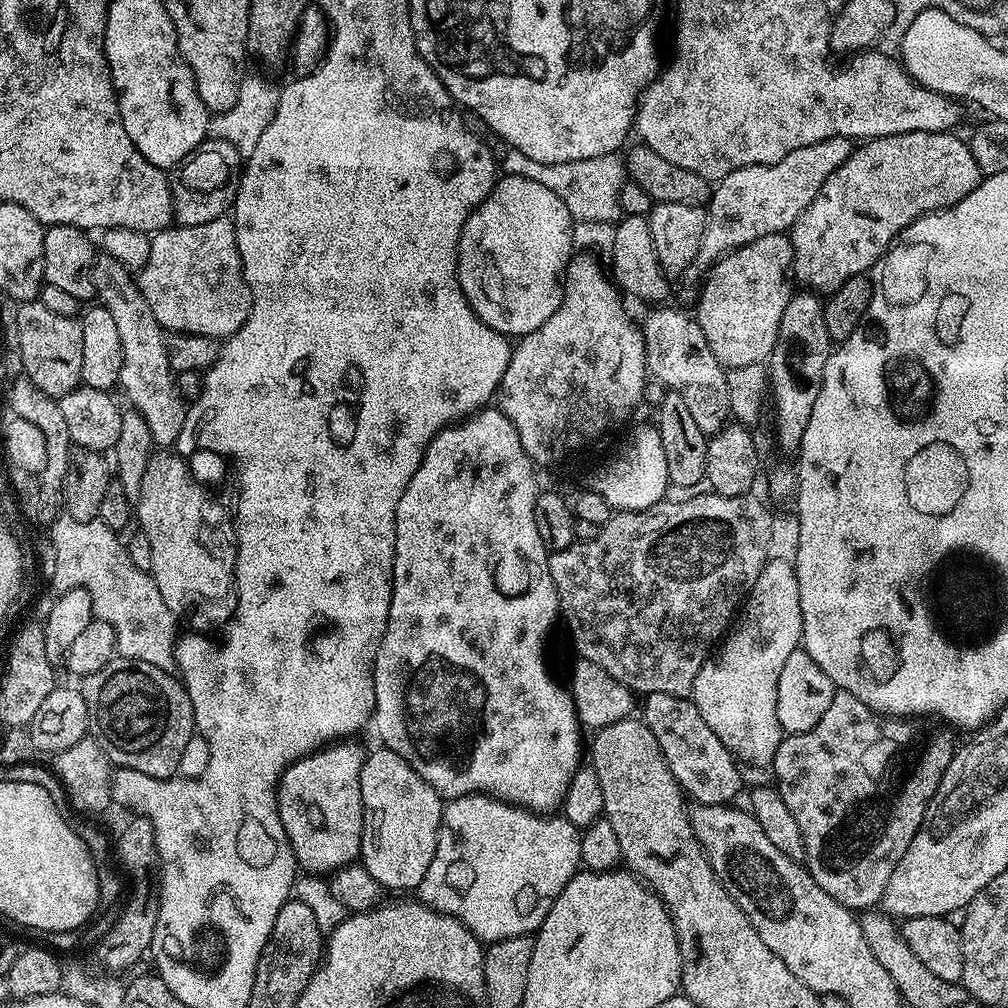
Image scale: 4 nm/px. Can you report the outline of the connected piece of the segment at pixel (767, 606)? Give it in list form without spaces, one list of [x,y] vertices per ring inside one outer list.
[[[769,560],[764,565],[762,574],[748,591],[730,631],[723,637],[714,658],[704,661],[702,670],[698,670],[698,678],[694,678],[691,701],[696,705],[698,714],[706,718],[706,726],[718,734],[732,755],[741,765],[753,764],[756,768],[767,769],[771,765],[774,754],[782,739],[776,703],[778,702],[778,674],[782,674],[782,666],[794,650],[801,647],[804,638],[802,630],[802,606],[798,598],[798,578],[796,566],[791,560]]]

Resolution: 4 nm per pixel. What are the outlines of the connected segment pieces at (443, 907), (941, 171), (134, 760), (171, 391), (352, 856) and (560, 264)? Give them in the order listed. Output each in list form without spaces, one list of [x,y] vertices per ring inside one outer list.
[[[483,794],[458,796],[449,799],[444,804],[444,813],[440,819],[440,829],[438,830],[438,846],[434,850],[430,870],[426,870],[426,874],[420,883],[418,899],[421,904],[429,904],[434,911],[452,916],[458,922],[462,922],[481,942],[505,940],[515,936],[532,936],[542,926],[554,898],[558,898],[558,894],[566,886],[566,882],[570,882],[570,878],[576,875],[580,867],[580,832],[569,820],[564,819],[563,815],[537,814],[528,811],[526,808],[517,808],[515,804],[507,804]]]
[[[907,132],[906,134],[898,134],[896,136],[878,136],[868,138],[863,141],[861,146],[853,147],[850,158],[846,158],[846,162],[842,162],[842,166],[838,166],[838,170],[834,170],[834,174],[830,174],[830,178],[826,178],[826,182],[822,186],[822,190],[818,190],[818,194],[810,206],[806,206],[806,210],[802,210],[802,214],[794,221],[790,229],[790,239],[792,242],[792,276],[797,281],[801,280],[805,289],[811,290],[817,294],[831,294],[834,290],[838,290],[838,286],[842,286],[842,282],[846,282],[855,276],[863,276],[869,270],[876,267],[881,256],[892,246],[893,240],[902,229],[910,226],[918,218],[922,218],[931,212],[940,212],[944,208],[954,206],[962,198],[966,198],[966,194],[970,194],[970,190],[974,190],[980,185],[982,173],[978,162],[974,162],[974,154],[972,153],[969,141],[967,139],[959,140],[956,134],[952,132]]]
[[[113,658],[102,670],[83,677],[82,691],[88,711],[88,730],[98,746],[108,755],[113,765],[132,774],[149,776],[155,780],[175,777],[184,760],[184,751],[197,731],[188,689],[172,672],[164,672],[158,666],[133,662],[128,658]]]
[[[105,254],[97,255],[94,262],[94,282],[99,303],[110,310],[122,341],[119,391],[124,391],[125,398],[132,403],[129,405],[138,414],[142,414],[142,418],[146,418],[153,445],[160,450],[171,449],[182,430],[186,400],[180,395],[177,377],[166,358],[165,329],[154,318],[150,306],[146,306],[146,298],[142,298],[140,285],[133,273],[116,258]]]
[[[333,742],[320,749],[319,752],[312,752],[309,756],[304,756],[301,760],[295,760],[292,765],[290,765],[287,770],[282,774],[280,779],[280,785],[276,787],[276,801],[278,802],[278,814],[282,818],[282,826],[286,830],[286,838],[292,844],[292,853],[296,855],[296,863],[305,873],[308,874],[331,874],[340,871],[341,868],[345,868],[348,864],[355,864],[360,858],[360,847],[362,846],[362,830],[364,829],[364,807],[362,806],[362,790],[360,789],[360,771],[364,765],[364,757],[366,755],[365,749],[360,749],[358,745],[352,744],[356,742]]]
[[[505,174],[497,179],[496,183],[492,185],[490,194],[466,218],[466,222],[462,226],[458,250],[456,251],[456,277],[466,294],[469,306],[475,310],[478,318],[482,318],[482,322],[486,322],[486,326],[490,326],[503,336],[519,338],[538,330],[538,326],[542,326],[542,322],[548,321],[554,315],[554,310],[558,310],[558,306],[564,300],[564,278],[568,270],[568,261],[574,255],[573,223],[574,219],[570,214],[570,210],[566,208],[566,204],[562,202],[561,198],[558,198],[557,194],[554,194],[554,191],[542,186],[541,183],[530,181],[526,177],[507,176]]]

